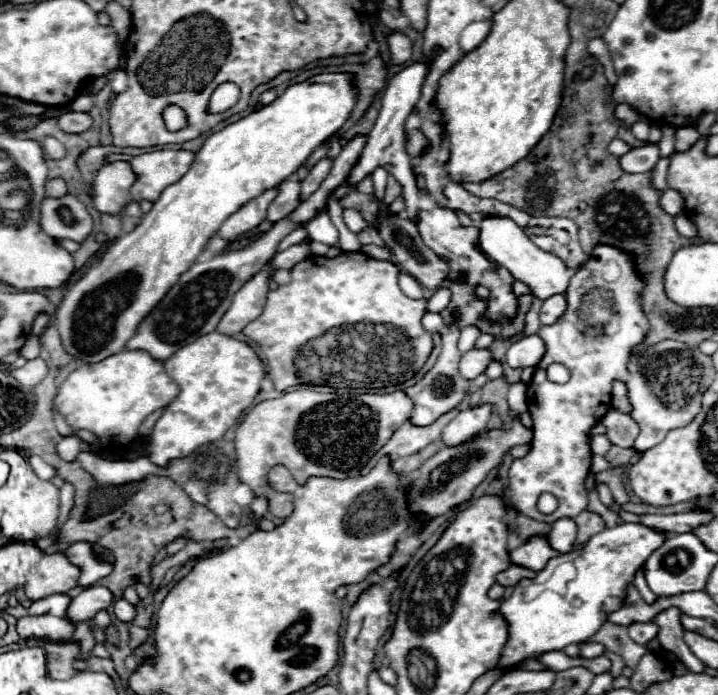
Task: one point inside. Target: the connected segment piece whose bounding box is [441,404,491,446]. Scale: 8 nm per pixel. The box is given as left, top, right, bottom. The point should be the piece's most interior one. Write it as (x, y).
(469, 423)

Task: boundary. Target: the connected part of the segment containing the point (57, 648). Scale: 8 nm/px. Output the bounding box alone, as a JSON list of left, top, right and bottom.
[27,640,79,678]

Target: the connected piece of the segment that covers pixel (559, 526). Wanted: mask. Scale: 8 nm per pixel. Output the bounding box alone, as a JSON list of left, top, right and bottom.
[547,518,577,554]

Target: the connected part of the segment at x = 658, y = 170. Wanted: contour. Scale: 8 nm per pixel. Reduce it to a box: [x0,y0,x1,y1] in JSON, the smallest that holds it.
[651,158,669,190]

